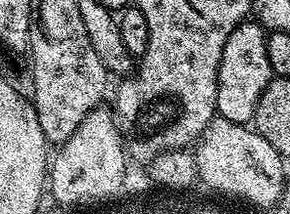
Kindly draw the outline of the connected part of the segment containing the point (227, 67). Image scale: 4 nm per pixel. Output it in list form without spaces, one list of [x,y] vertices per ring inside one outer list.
[[[248,18],[238,24],[221,50],[221,62],[217,74],[217,102],[215,111],[229,122],[250,125],[255,119],[257,104],[265,86],[273,79],[269,66],[267,32],[262,24]]]

